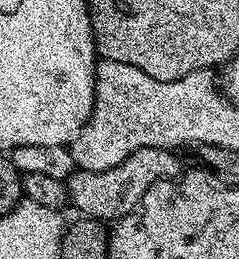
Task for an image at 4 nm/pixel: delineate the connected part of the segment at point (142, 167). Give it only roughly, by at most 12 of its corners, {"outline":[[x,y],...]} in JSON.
{"outline":[[147,147],[114,170],[76,170],[68,200],[115,221],[158,180],[183,172],[173,150]]}

